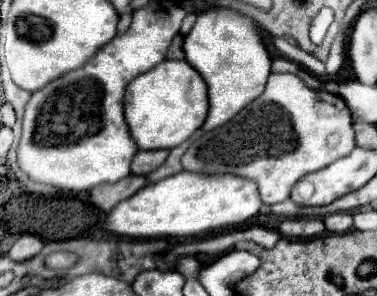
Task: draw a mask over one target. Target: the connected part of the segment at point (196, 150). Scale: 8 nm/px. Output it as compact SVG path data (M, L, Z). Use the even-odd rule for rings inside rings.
M270 74L266 90L250 106L246 106L238 116L234 116L228 126L220 126L212 132L204 132L182 156L182 168L200 174L234 174L258 184L264 204L278 204L290 196L292 186L306 174L316 172L354 150L354 130L352 116L344 100L326 90L310 90L294 74Z

